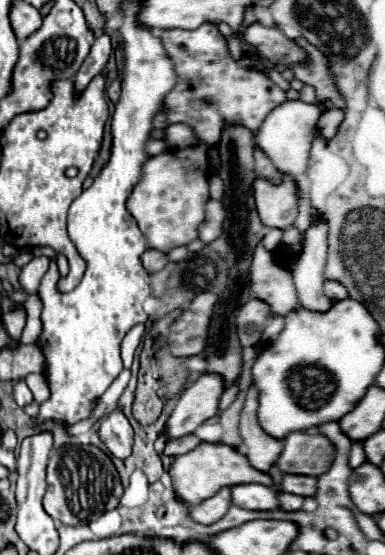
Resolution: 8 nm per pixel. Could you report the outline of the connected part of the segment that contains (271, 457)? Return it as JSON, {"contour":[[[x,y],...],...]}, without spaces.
{"contour":[[[251,384],[251,388],[247,390],[245,406],[241,410],[239,434],[241,434],[241,440],[245,444],[241,448],[241,452],[247,456],[249,464],[255,470],[267,474],[269,468],[277,462],[277,458],[279,458],[279,454],[283,450],[283,440],[271,440],[271,436],[267,436],[263,432],[263,428],[259,428],[255,384]]]}

